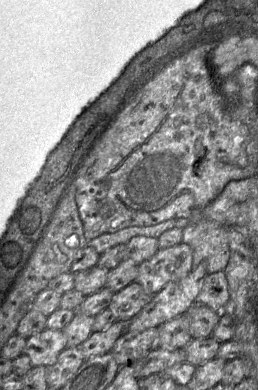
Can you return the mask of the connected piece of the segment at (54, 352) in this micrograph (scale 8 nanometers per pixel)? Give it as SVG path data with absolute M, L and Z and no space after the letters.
M46 327L27 338L24 352L29 356L32 366L52 366L58 355L68 347L64 329Z

